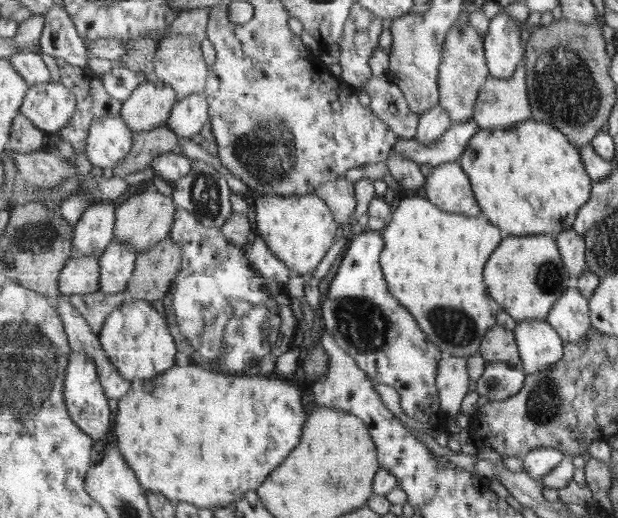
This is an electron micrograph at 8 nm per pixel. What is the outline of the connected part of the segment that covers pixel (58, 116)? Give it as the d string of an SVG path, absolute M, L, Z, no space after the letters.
M58 82L31 86L20 111L39 129L53 135L63 129L76 112L79 101L71 90Z

